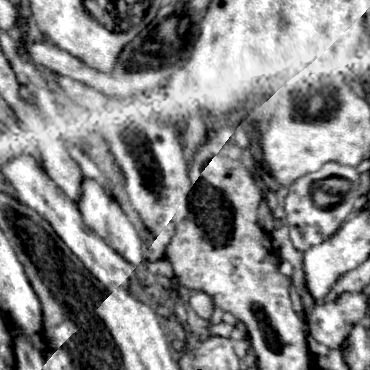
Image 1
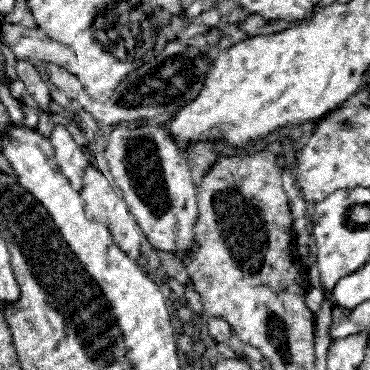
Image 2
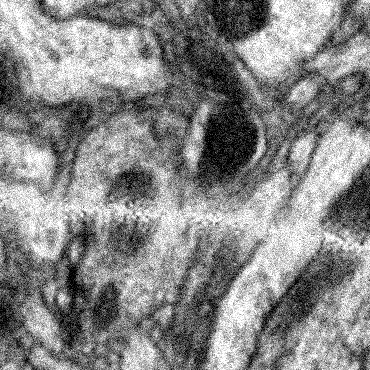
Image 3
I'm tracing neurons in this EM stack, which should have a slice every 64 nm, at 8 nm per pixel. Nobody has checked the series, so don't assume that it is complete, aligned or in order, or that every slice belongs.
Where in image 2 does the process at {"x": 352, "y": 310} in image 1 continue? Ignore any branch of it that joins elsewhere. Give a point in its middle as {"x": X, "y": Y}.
{"x": 344, "y": 357}

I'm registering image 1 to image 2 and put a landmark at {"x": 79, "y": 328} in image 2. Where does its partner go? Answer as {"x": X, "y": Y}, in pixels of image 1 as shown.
{"x": 81, "y": 355}

